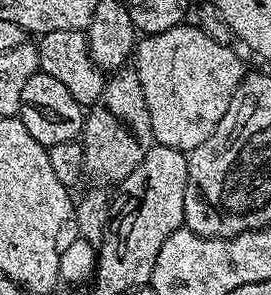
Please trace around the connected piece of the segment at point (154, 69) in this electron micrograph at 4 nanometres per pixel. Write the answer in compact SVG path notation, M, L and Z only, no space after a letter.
M179 24L157 36L144 36L134 49L134 70L142 82L142 94L146 94L153 141L177 148L185 154L202 146L202 142L214 134L218 122L222 122L222 114L230 110L230 98L234 98L234 90L238 90L246 75L244 60L235 52L232 44L214 42L210 34L198 26L192 25L191 28L190 24Z

